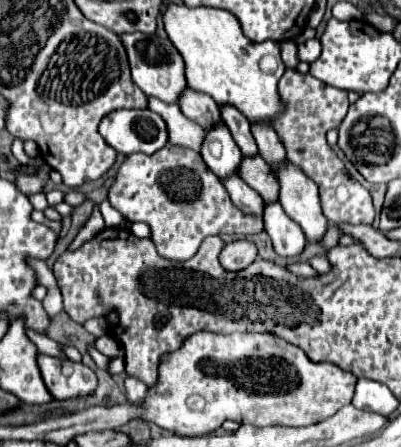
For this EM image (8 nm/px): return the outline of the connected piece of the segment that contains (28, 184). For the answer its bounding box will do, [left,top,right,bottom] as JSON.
[17,165,51,195]

